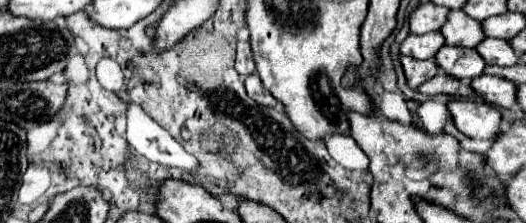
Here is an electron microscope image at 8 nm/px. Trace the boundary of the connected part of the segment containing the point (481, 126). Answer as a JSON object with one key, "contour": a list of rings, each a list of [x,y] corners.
{"contour":[[[458,99],[448,103],[448,107],[454,115],[454,125],[466,137],[494,141],[500,135],[502,115],[494,105]]]}

